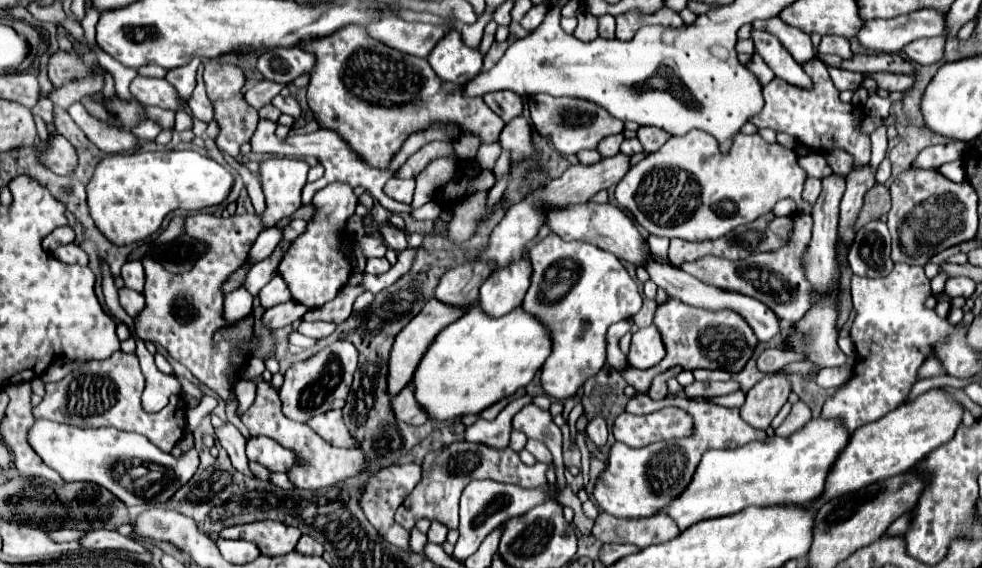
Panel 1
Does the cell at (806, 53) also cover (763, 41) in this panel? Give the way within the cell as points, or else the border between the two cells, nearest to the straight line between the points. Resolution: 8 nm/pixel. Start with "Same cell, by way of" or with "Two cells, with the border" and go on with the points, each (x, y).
Two cells, with the border (752, 29), (766, 30), (768, 33), (778, 37), (782, 45), (790, 52), (790, 55), (793, 55), (794, 59), (802, 66)

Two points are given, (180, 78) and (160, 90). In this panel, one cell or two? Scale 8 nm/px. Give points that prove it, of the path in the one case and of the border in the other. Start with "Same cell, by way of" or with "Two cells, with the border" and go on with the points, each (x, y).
Two cells, with the border (165, 78), (165, 80), (168, 83), (170, 83), (171, 86), (174, 86), (177, 96), (179, 97), (179, 100), (187, 102)

